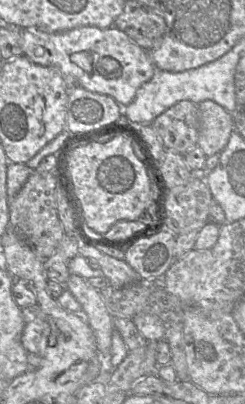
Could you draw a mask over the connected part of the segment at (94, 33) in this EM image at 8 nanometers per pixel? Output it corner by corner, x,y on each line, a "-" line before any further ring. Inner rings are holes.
81,26
55,33
20,29
20,37
22,39
22,54
35,64
56,68
63,77
67,95
74,89
82,87
92,92
109,95
118,104
128,105
134,100
138,89
149,81
157,71
149,52
113,26
108,28

